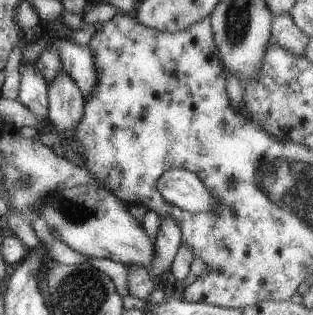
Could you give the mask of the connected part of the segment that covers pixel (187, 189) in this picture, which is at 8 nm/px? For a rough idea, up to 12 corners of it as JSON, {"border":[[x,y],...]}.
{"border":[[168,169],[157,189],[170,204],[191,213],[219,207],[202,179]]}

